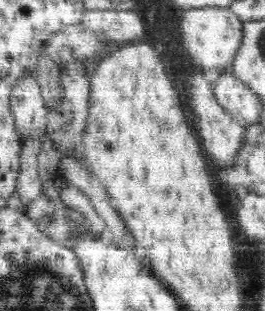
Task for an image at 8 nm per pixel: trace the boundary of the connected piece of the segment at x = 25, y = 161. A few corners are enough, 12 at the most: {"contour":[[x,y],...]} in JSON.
{"contour":[[27,140],[20,151],[16,193],[23,205],[41,195],[37,172],[41,142]]}

